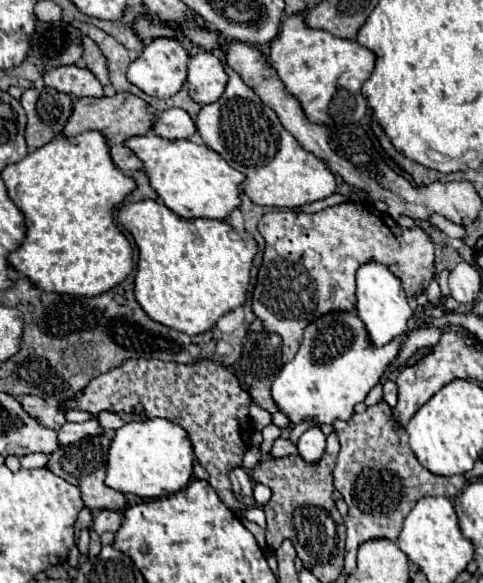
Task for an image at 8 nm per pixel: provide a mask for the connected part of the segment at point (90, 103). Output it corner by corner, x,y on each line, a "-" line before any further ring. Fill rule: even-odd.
115,94
111,98
107,98
107,96
79,98
73,104
73,114
71,114
63,132
65,132
65,136
75,136
75,134
83,134
87,130
99,130
109,138
113,162
121,170
141,170
143,162
125,146
125,140
131,136
145,136
147,132
153,130
153,122
155,122
155,114
145,100
141,100
133,94

